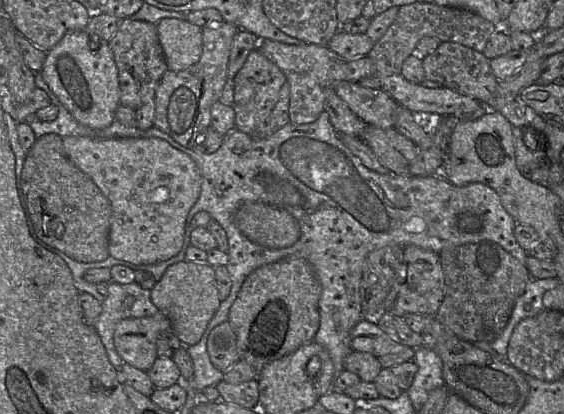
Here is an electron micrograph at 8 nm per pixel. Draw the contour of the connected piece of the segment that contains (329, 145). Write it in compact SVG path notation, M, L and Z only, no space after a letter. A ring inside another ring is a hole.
M324 111L312 123L292 124L289 122L288 124L286 124L285 126L283 126L282 128L277 130L275 133L273 133L271 136L269 136L267 138L263 138L263 139L254 139L242 131L233 129L233 130L229 131L224 136L224 139L223 139L223 142L222 142L222 145L220 146L220 148L217 151L215 151L214 153L210 153L210 154L206 154L201 151L198 151L196 148L184 147L184 146L180 145L179 143L177 143L171 136L169 136L168 134L166 134L165 132L159 130L158 128L156 128L154 126L152 126L149 129L142 130L142 129L138 128L137 126L124 125L117 119L115 119L112 122L112 124L109 125L108 127L102 128L102 129L99 129L99 131L96 131L95 137L89 137L89 138L93 138L93 139L122 139L122 138L147 138L147 137L160 138L160 139L168 142L171 146L178 149L179 151L189 155L194 160L194 162L198 166L198 169L199 169L200 175L201 175L201 191L200 191L198 200L193 205L192 209L190 210L190 212L188 214L187 223L191 223L192 219L198 212L200 212L200 211L208 212L211 215L211 217L214 220L216 220L219 223L219 225L225 230L227 238L228 238L228 243L229 243L229 248L228 248L228 252L227 252L228 263L226 265L226 268L228 270L228 273L229 273L229 276L230 276L230 279L232 282L230 294L225 300L220 302L220 306L219 306L217 312L215 313L215 315L210 320L201 340L194 345L186 346L186 350L189 353L189 355L193 361L193 366L194 366L194 375L192 378L192 384L198 393L201 392L205 387L215 386L217 383L224 380L224 372L222 372L221 370L216 368L212 364L212 362L209 358L209 355L207 352L208 335L210 334L211 330L214 327L216 327L217 325L219 325L222 322L228 321L228 314L229 314L230 307L233 304L234 300L236 299L238 292L239 292L244 280L250 273L252 273L254 270L256 270L257 268L259 268L263 265L275 263L275 262L278 262L285 258L302 258L302 259L305 259L313 268L313 271L314 271L314 273L318 279L318 282L321 286L321 293L320 293L320 298L319 298L319 303L318 303L320 325L319 325L318 331L316 333L316 336L314 338L314 341L316 343L320 344L321 346L323 346L328 351L328 353L333 361L334 382L335 382L335 379L340 374L340 372L342 370L344 370L345 358L350 353L353 352L353 350L350 346L351 331L354 328L354 326L360 320L363 319L363 313L362 313L362 307L361 307L361 303L362 303L361 281L362 281L362 277L363 277L363 271L366 269L366 258L372 251L383 248L390 244L397 244L402 247L406 246L406 245L417 246L419 248L430 250L430 251L433 251L433 252L439 254L444 249L462 246L465 244L473 244L473 243L479 243L479 242L483 242L483 241L490 241L490 242L494 242L494 243L498 244L499 246L501 246L505 251L507 251L510 255L512 255L516 260L518 260L520 263L522 263L524 266L526 266L526 261L528 258L527 251L523 250L519 246L519 244L515 238L515 235L514 235L514 227L515 227L516 222L513 219L513 217L505 210L498 194L492 188L488 187L487 185L485 185L483 183L471 183L466 186L455 186L455 185L451 184L450 182L448 182L446 179L439 178L436 176L400 177L398 175L394 175L389 172L381 174L381 173L371 171L368 168L366 168L361 163L361 161L357 157L355 157L348 150L348 148L346 148L343 145L343 143L340 140L340 135L332 127L330 121L329 121L328 115ZM264 173L271 174L272 179L285 181L285 182L291 184L304 197L304 202L302 203L302 205L287 208L288 212L298 221L299 227L300 227L300 238L294 245L292 245L290 247L273 249L273 248L267 248L267 247L258 245L258 244L252 242L251 240L249 240L245 235L243 235L234 223L235 211L238 209L238 207L241 204L243 204L245 202L263 202L265 204L271 205L270 203L265 201L267 190L266 190L265 180L262 177L262 175Z

